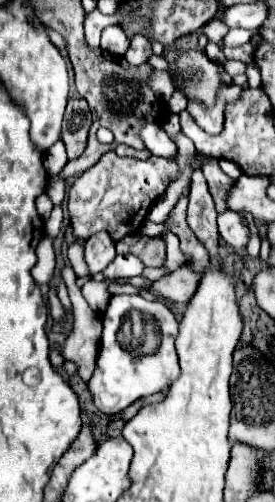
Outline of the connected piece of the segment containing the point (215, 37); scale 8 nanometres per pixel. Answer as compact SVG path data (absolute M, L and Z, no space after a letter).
M212 19L210 23L206 23L204 27L202 27L202 35L206 35L210 41L214 41L214 43L220 43L220 39L226 35L226 25L220 21L220 19Z

